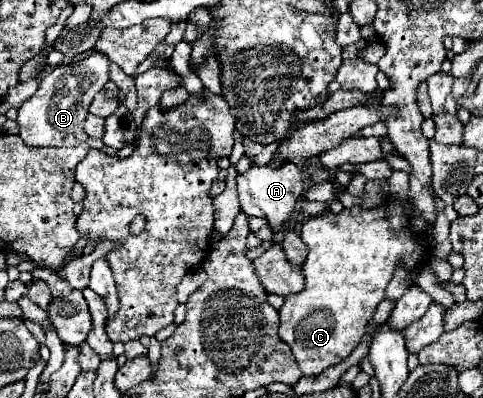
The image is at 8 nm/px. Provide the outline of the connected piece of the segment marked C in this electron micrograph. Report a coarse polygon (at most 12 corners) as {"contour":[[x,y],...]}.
{"contour":[[386,205],[310,217],[280,313],[308,377],[360,343],[394,269],[430,243]]}

